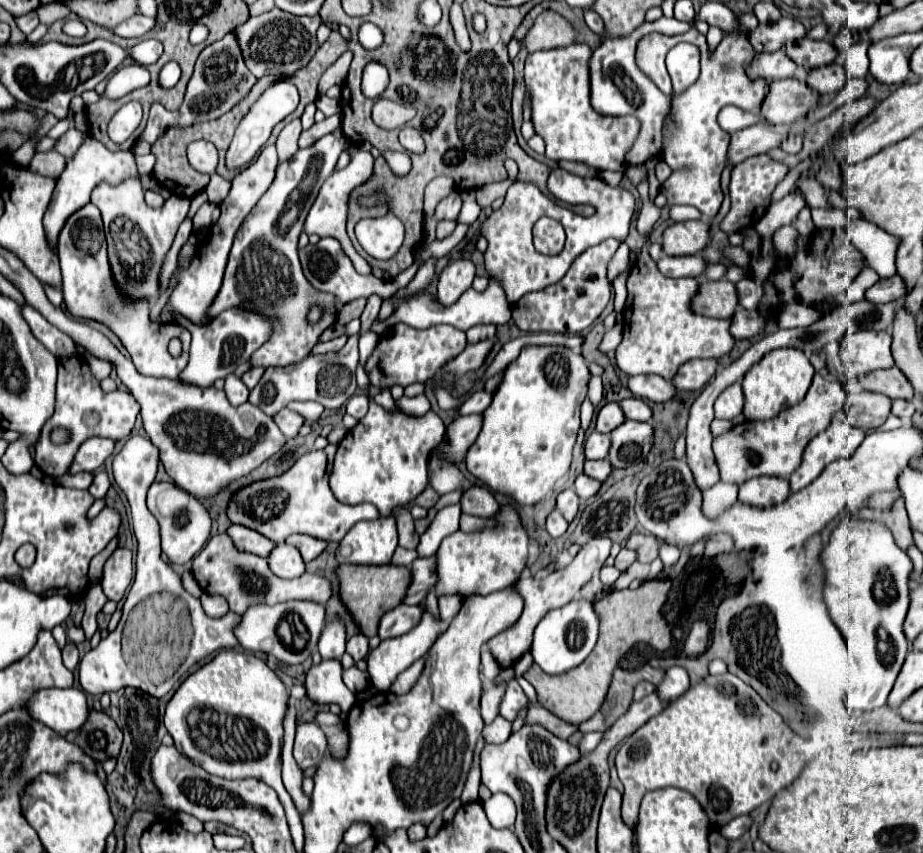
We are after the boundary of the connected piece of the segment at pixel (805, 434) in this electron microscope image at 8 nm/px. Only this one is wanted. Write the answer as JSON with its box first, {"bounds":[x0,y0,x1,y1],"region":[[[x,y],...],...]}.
{"bounds":[713,373,845,485],"region":[[[819,373],[803,401],[785,409],[771,421],[745,421],[721,437],[713,439],[713,453],[719,465],[721,481],[741,485],[753,477],[789,477],[799,465],[809,439],[829,427],[833,413],[845,405],[845,389],[839,381],[827,381]]]}

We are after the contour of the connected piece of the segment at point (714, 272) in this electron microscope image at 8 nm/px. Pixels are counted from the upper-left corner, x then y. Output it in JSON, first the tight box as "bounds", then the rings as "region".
{"bounds":[705,263,729,281],"region":[[[725,263],[711,265],[711,267],[705,271],[705,279],[711,279],[711,281],[721,281],[721,279],[725,279],[727,269],[729,269],[729,267],[727,267]]]}

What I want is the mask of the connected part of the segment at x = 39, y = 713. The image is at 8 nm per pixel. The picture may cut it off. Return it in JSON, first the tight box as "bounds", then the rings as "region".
{"bounds":[27,689,89,735],"region":[[[41,689],[27,703],[31,715],[59,735],[77,731],[89,719],[87,695],[81,689]]]}

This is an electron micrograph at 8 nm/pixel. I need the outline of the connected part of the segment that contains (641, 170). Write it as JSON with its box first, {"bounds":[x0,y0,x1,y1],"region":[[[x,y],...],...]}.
{"bounds":[629,167,649,187],"region":[[[629,167],[629,181],[631,181],[631,185],[633,187],[637,187],[641,181],[647,181],[649,179],[649,175],[647,175],[647,167]]]}

